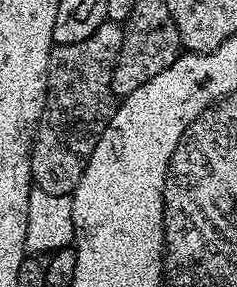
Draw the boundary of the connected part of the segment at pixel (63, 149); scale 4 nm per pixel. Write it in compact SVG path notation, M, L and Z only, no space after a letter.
M106 20L101 23L101 27L97 27L97 31L93 31L93 35L89 35L89 39L52 48L47 68L47 105L43 108L39 125L35 129L35 141L31 144L31 180L34 188L49 191L49 195L74 194L87 160L93 155L93 147L97 147L97 139L115 113L117 98L116 95L109 95L109 75L113 75L122 42L122 24Z

